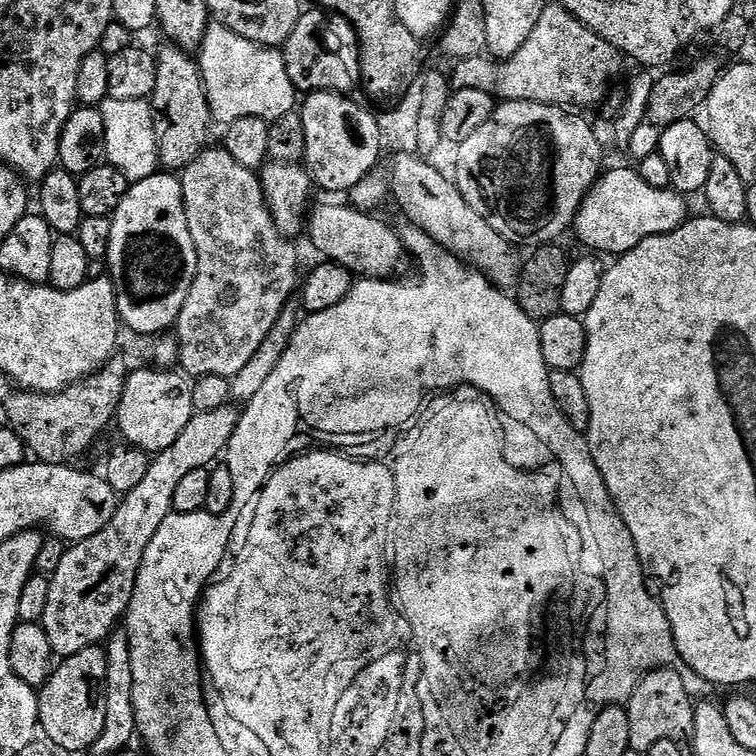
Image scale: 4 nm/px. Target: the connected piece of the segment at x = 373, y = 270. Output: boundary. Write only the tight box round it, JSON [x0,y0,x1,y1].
[304,204,406,279]

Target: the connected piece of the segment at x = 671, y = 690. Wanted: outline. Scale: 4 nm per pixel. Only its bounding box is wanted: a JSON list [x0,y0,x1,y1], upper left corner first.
[626,667,694,753]

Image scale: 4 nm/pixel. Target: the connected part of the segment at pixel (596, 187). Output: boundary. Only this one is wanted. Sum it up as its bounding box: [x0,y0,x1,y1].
[574,166,689,258]

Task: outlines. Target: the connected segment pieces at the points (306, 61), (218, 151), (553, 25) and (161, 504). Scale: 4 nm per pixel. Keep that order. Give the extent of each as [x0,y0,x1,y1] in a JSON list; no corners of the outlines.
[[282,10,360,94],[174,146,298,378],[449,2,622,110],[42,406,241,657]]

